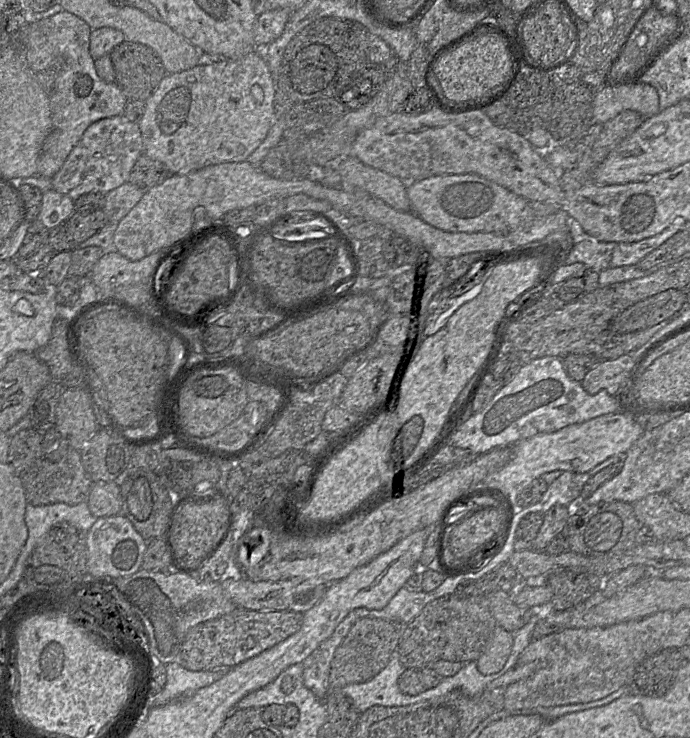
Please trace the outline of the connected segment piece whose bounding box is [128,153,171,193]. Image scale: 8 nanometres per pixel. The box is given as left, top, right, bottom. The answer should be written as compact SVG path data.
M143 153L133 166L128 182L147 193L151 188L162 184L169 176L171 172L164 163Z

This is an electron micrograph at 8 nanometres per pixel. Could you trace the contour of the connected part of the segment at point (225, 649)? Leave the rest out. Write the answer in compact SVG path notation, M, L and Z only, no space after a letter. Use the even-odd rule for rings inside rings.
M236 608L226 615L191 628L184 638L179 661L175 662L193 671L234 667L295 634L302 626L303 616L304 613L295 611L254 611Z

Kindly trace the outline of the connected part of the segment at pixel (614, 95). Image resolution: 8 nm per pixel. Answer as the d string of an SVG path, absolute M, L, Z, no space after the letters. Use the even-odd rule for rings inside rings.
M638 80L606 83L594 92L590 111L590 130L627 110L637 112L643 119L658 114L660 108L657 90Z

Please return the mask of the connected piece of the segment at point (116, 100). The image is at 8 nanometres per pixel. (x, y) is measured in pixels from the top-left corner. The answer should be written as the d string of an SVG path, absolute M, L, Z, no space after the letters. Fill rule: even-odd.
M62 11L52 17L30 22L15 34L9 34L10 42L22 43L26 59L34 71L55 70L49 97L52 130L38 157L40 176L52 178L91 124L123 114L129 102L115 82L107 83L98 76L95 61L89 52L91 32L83 20Z

